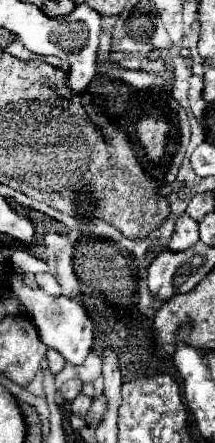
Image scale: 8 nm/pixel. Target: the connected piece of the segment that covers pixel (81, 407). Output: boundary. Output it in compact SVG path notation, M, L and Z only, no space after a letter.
M79 394L73 402L71 402L71 410L73 410L73 414L77 414L77 416L85 416L87 414L87 410L89 410L89 406L91 406L91 396L85 396L85 394Z

